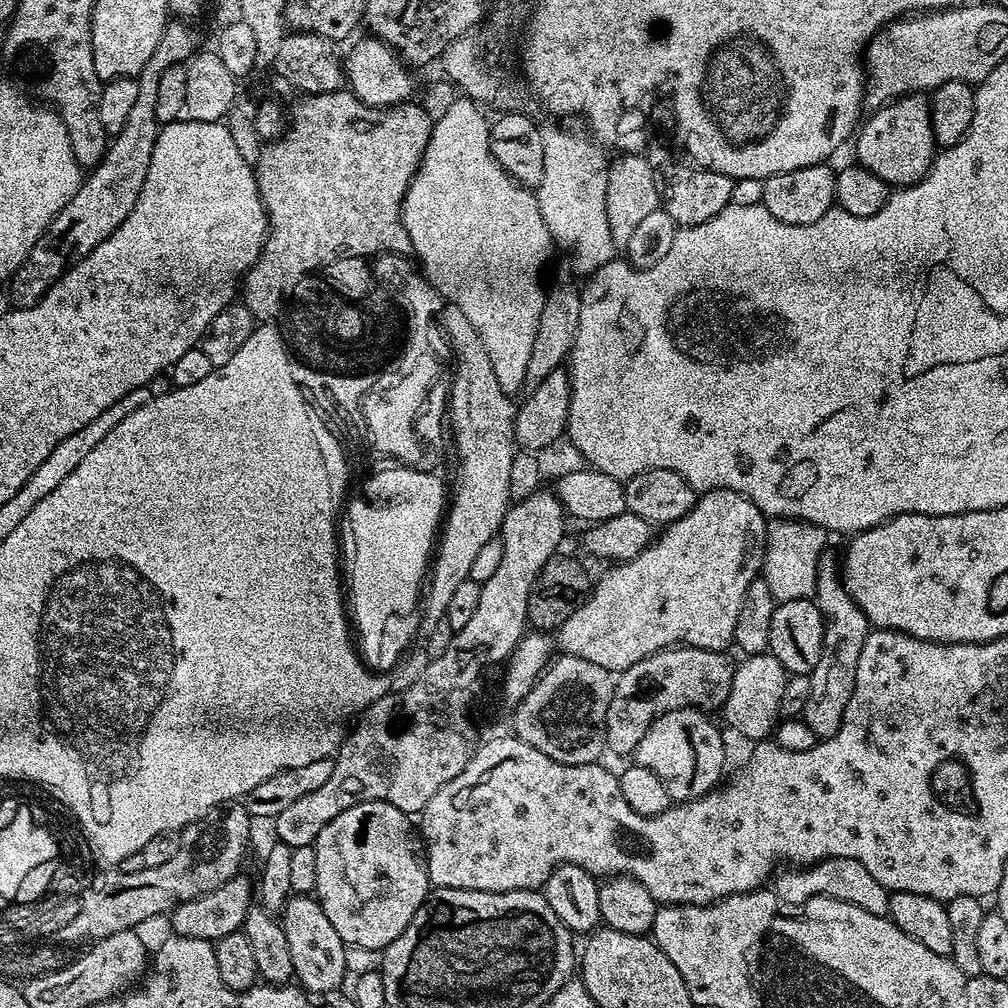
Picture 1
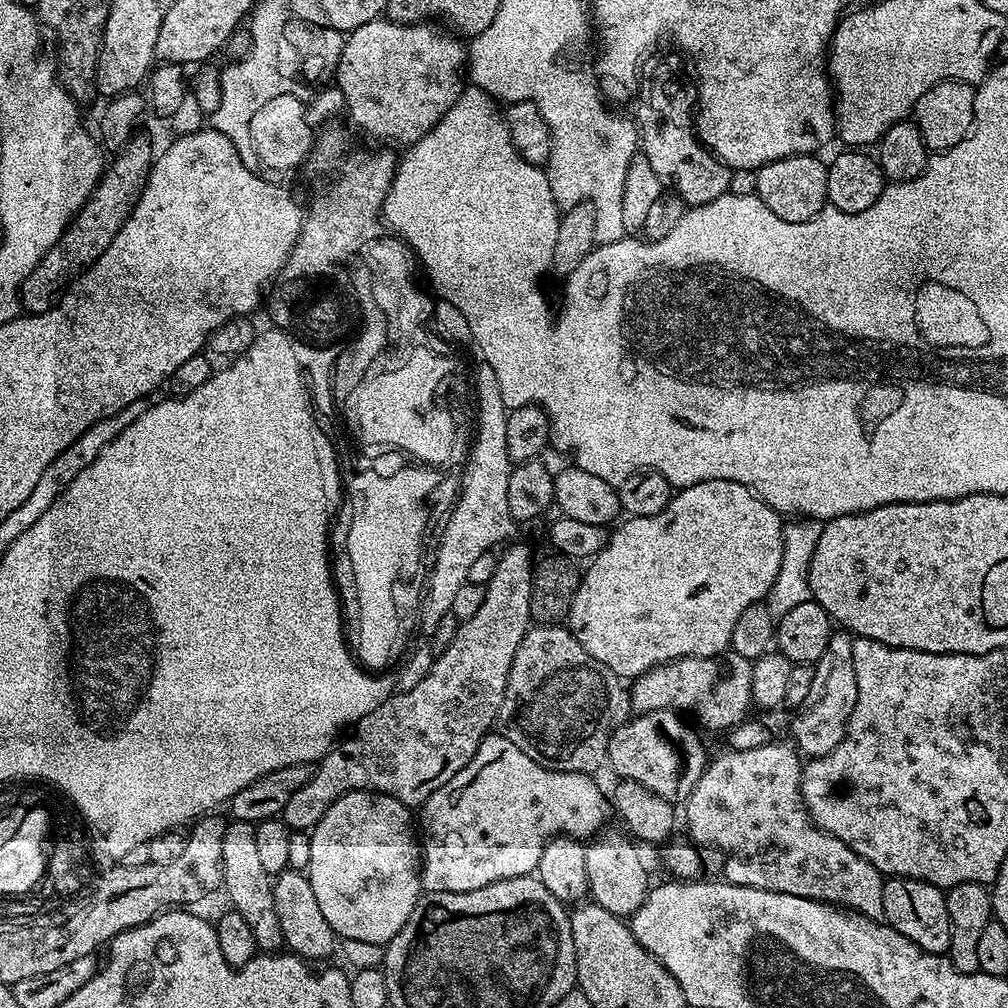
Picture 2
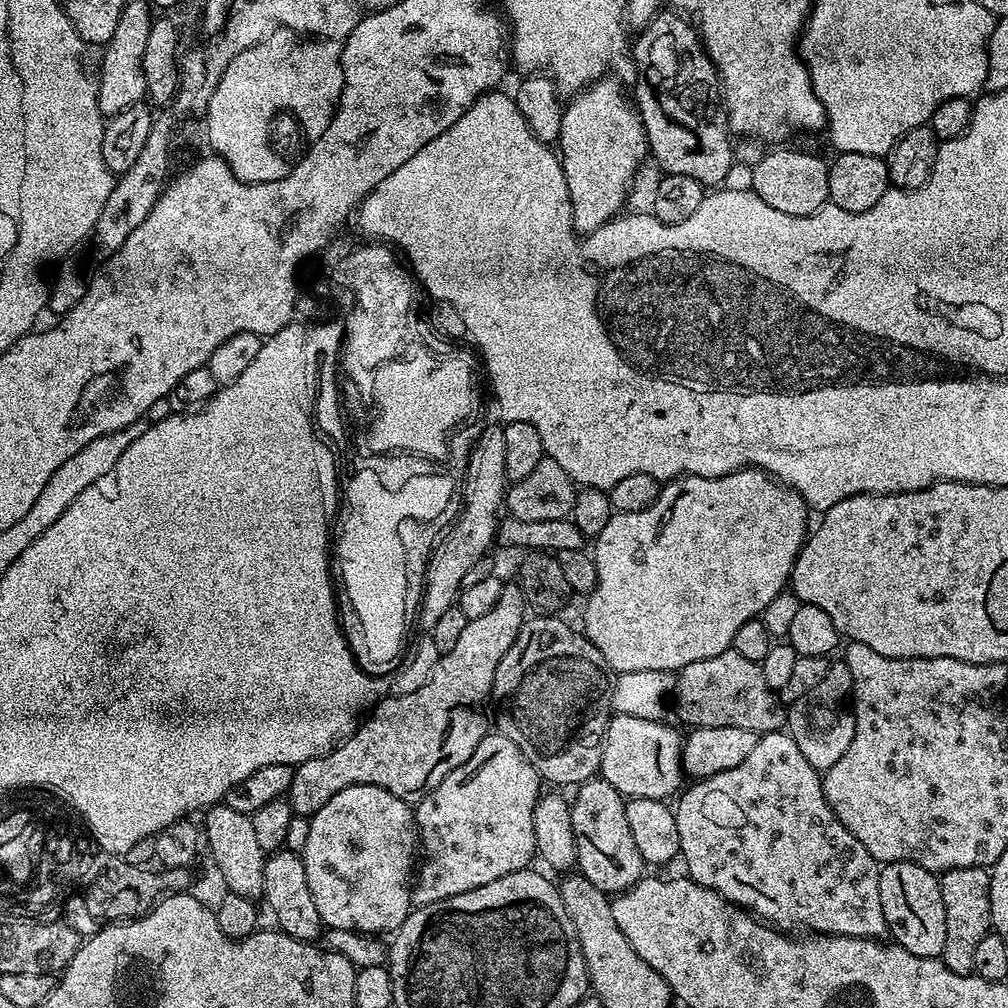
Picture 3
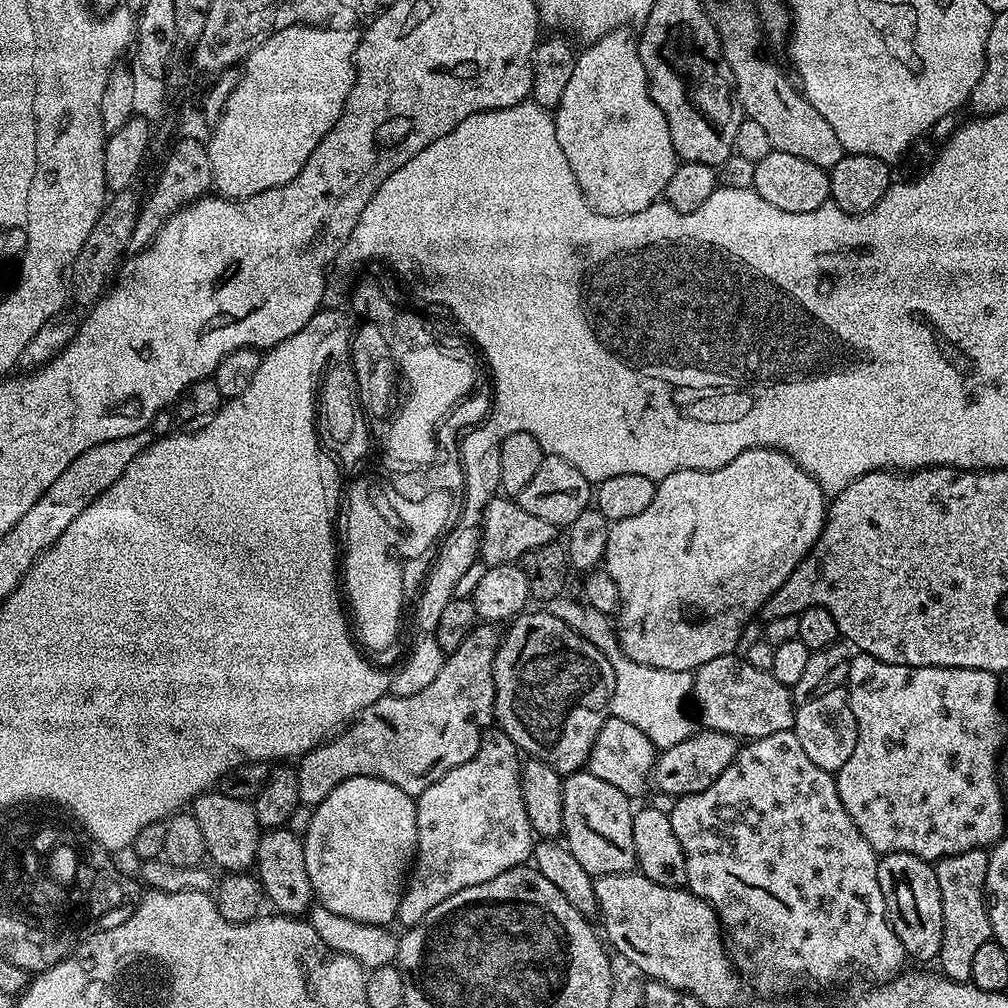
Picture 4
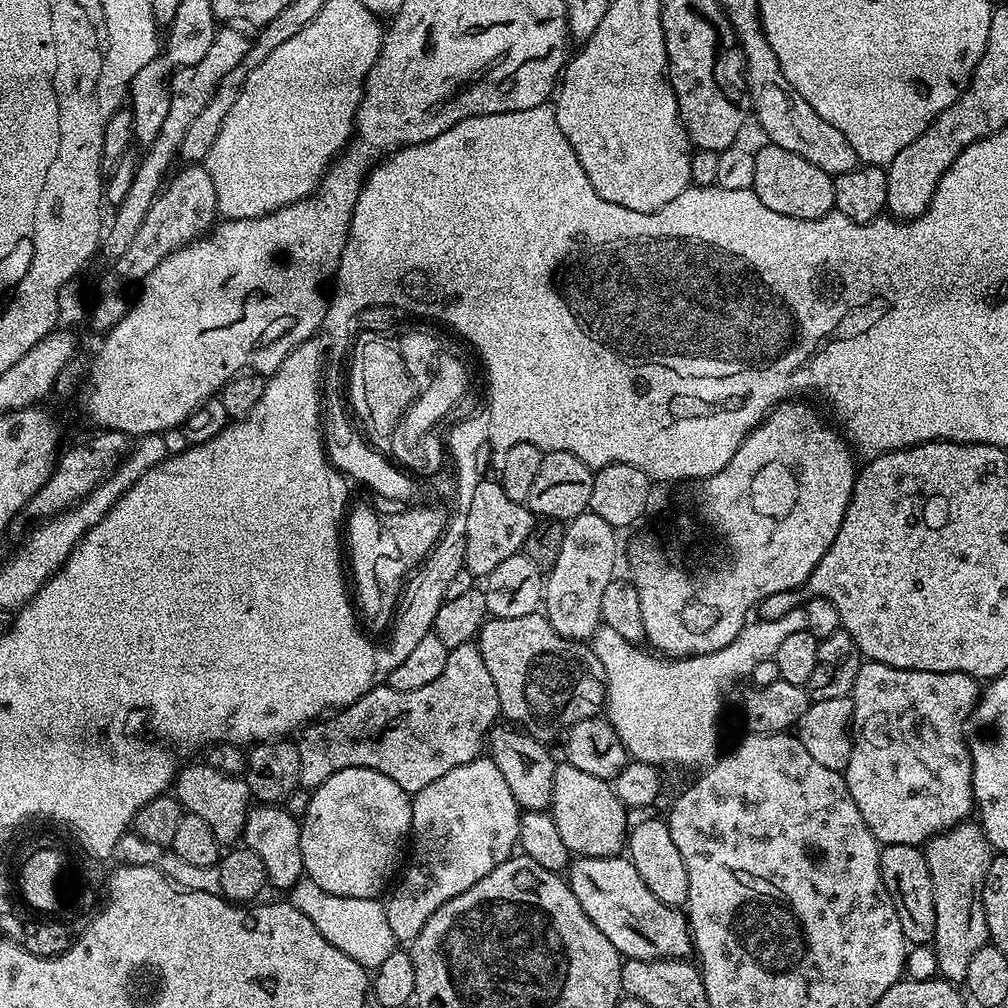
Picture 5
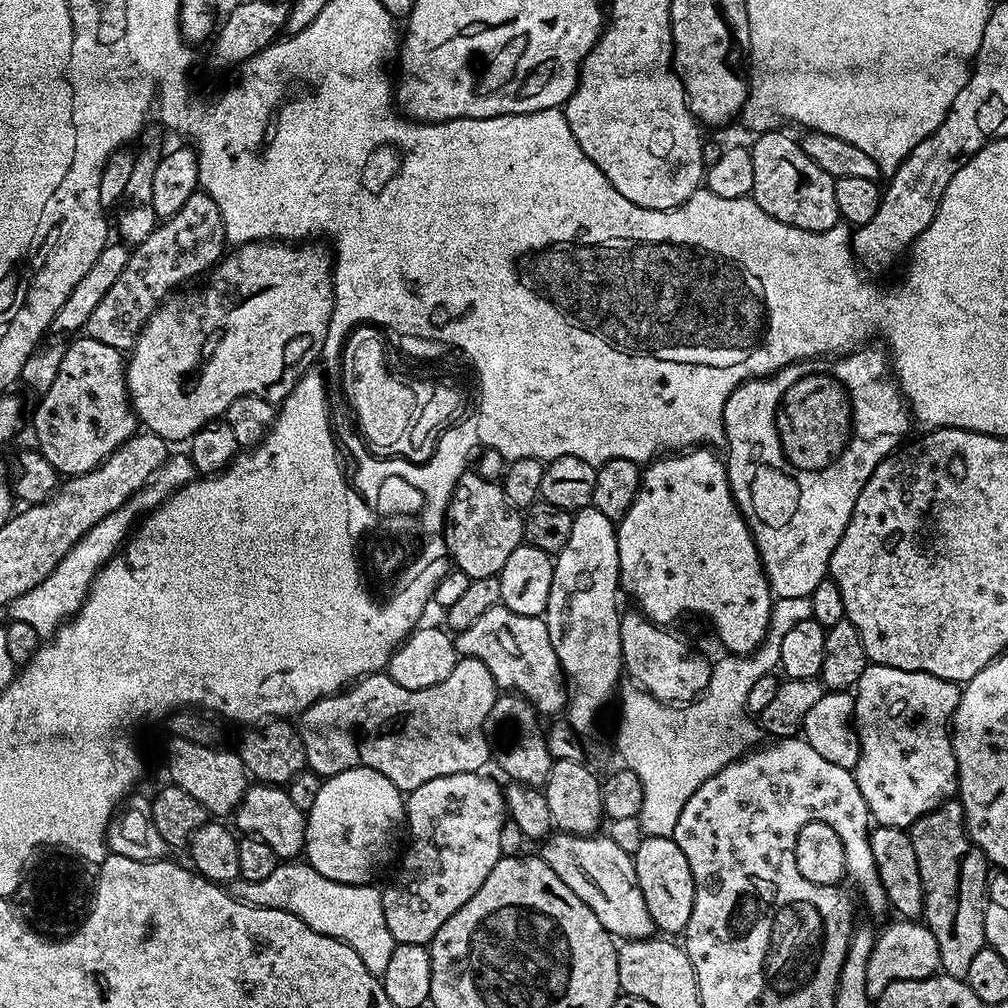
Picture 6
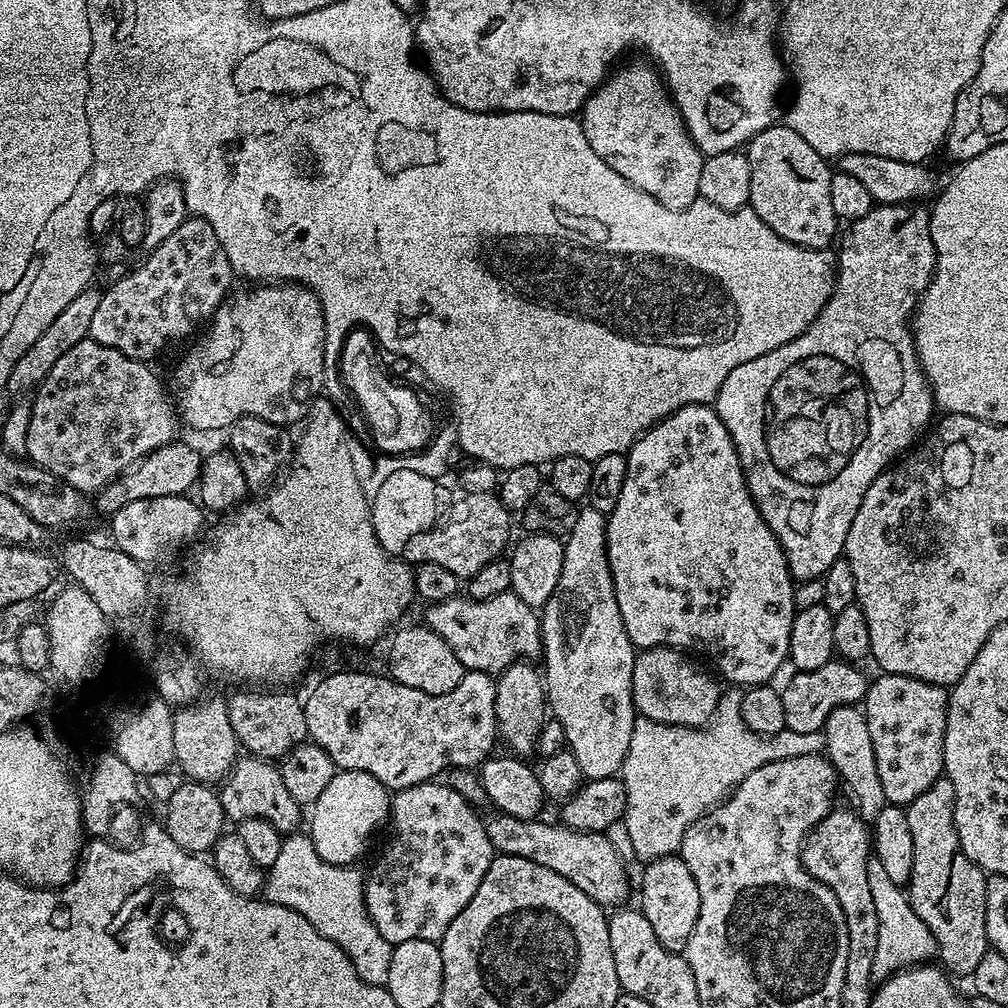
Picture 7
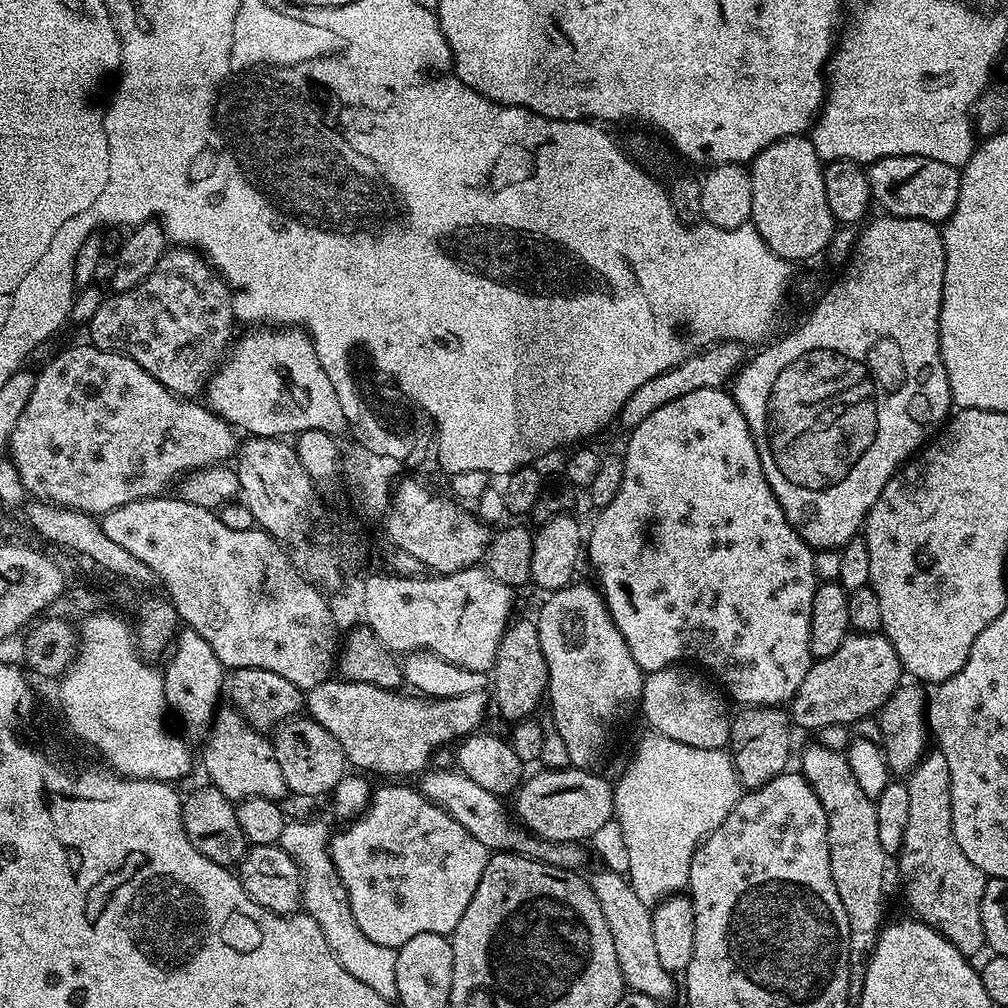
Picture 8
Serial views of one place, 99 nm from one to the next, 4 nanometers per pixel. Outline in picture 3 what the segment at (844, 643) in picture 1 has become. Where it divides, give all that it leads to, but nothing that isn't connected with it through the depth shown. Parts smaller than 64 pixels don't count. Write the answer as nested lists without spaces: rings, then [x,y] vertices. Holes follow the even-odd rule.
[[[842,662],[829,663],[826,675],[810,694],[802,694],[786,712],[786,731],[798,742],[798,750],[806,757],[806,762],[817,770],[826,770],[846,754],[850,742],[854,742],[856,718],[849,704],[852,694],[852,675]]]

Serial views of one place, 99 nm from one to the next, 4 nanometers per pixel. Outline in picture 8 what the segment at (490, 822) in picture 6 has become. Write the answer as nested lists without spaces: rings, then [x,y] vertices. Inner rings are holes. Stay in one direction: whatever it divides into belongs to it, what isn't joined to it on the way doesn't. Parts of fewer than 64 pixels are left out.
[[[404,782],[385,784],[385,788],[371,793],[367,808],[349,823],[353,823],[349,828],[331,837],[330,851],[358,930],[378,946],[397,949],[417,934],[448,936],[455,930],[466,914],[466,906],[470,906],[470,898],[474,898],[474,890],[478,890],[478,882],[482,882],[490,849],[415,787],[407,788]]]

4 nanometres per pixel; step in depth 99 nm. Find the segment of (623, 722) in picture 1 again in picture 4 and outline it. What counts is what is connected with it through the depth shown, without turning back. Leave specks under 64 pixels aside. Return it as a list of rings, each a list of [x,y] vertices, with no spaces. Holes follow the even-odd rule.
[[[733,654],[731,656],[723,656],[722,658],[714,658],[711,662],[706,662],[702,667],[697,668],[692,678],[692,691],[690,693],[690,700],[691,700],[691,703],[693,702],[696,703],[697,713],[695,712],[695,715],[698,717],[698,720],[699,720],[698,715],[700,715],[700,720],[702,723],[704,723],[701,725],[703,725],[703,727],[707,729],[707,731],[721,732],[722,734],[730,734],[731,736],[737,737],[741,741],[744,741],[744,742],[747,742],[750,740],[757,740],[758,738],[762,738],[763,736],[769,736],[770,734],[774,734],[775,732],[790,732],[790,731],[793,731],[793,729],[795,729],[795,726],[796,726],[796,710],[797,710],[798,705],[796,701],[792,699],[791,687],[789,687],[789,685],[783,684],[782,682],[778,682],[778,678],[774,678],[771,672],[767,672],[766,670],[758,670],[758,666],[750,666],[750,662],[748,660],[745,660],[743,655],[740,655],[740,654]]]

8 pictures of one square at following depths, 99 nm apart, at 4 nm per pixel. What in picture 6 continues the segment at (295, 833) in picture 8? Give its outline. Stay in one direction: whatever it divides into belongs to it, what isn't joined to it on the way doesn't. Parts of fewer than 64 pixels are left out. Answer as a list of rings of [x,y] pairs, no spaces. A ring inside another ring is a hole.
[[[280,862],[277,863],[274,874],[262,878],[262,882],[234,880],[227,891],[235,901],[243,904],[255,908],[286,910],[302,918],[302,922],[306,922],[310,930],[318,930],[318,934],[346,942],[346,946],[350,946],[350,950],[354,950],[358,958],[366,962],[366,970],[383,974],[397,942],[390,934],[390,926],[386,926],[386,914],[382,910],[384,893],[374,885],[372,882],[336,882],[334,878],[318,874],[318,870],[314,870],[314,866],[306,862]]]

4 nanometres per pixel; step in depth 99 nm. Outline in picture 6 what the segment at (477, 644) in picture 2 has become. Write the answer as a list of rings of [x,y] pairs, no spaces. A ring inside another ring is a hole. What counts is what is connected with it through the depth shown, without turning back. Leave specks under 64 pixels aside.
[[[460,656],[457,659],[454,670],[450,673],[450,678],[446,678],[446,682],[438,682],[438,686],[426,686],[426,690],[406,690],[406,686],[398,686],[398,682],[391,680],[383,671],[373,672],[372,675],[356,681],[344,691],[336,693],[335,696],[322,698],[299,713],[298,727],[302,746],[306,750],[305,765],[311,771],[317,772],[321,778],[327,778],[351,768],[378,770],[378,774],[386,774],[386,778],[390,778],[390,782],[394,782],[394,786],[398,786],[401,793],[404,794],[413,792],[415,788],[426,782],[434,782],[434,778],[446,778],[450,774],[458,774],[459,772],[480,772],[487,760],[489,763],[494,752],[493,745],[490,743],[490,732],[486,725],[489,723],[497,695],[498,689],[490,670],[486,670],[486,666],[482,662],[478,662],[478,658],[470,658],[469,656]]]

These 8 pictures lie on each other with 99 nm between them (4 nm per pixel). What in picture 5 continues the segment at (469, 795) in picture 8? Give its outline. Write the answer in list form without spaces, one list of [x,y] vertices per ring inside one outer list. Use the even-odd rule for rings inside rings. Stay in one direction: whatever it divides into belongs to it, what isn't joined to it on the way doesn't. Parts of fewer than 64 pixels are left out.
[[[623,855],[606,858],[576,856],[566,869],[566,879],[574,898],[586,910],[590,922],[614,942],[621,957],[630,960],[683,960],[693,955],[692,930],[687,915],[679,907],[658,902],[646,882]]]

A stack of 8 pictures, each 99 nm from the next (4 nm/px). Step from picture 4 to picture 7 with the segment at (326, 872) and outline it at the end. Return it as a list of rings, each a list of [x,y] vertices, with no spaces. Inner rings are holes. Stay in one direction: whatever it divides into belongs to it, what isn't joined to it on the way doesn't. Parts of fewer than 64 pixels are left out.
[[[337,771],[334,778],[330,778],[330,786],[318,794],[316,803],[311,805],[312,812],[312,829],[310,835],[314,842],[314,850],[331,864],[347,864],[349,866],[357,863],[356,859],[363,854],[368,848],[368,843],[372,840],[372,835],[376,832],[376,827],[380,823],[387,821],[390,816],[390,792],[385,788],[378,778],[374,778],[365,772],[346,772]]]

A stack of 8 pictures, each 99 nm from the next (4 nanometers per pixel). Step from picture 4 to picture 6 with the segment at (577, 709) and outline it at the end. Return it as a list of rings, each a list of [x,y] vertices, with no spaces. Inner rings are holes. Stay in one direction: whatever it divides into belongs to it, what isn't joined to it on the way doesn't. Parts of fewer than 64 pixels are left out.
[[[497,606],[486,610],[486,614],[482,614],[482,618],[478,618],[466,630],[455,633],[454,639],[456,651],[460,656],[478,658],[478,662],[482,662],[486,666],[486,670],[490,670],[497,689],[529,700],[533,708],[540,714],[545,714],[544,712],[560,714],[565,711],[570,697],[569,685],[566,683],[563,667],[551,645],[550,634],[547,633],[547,622],[543,618],[514,614],[514,610]]]

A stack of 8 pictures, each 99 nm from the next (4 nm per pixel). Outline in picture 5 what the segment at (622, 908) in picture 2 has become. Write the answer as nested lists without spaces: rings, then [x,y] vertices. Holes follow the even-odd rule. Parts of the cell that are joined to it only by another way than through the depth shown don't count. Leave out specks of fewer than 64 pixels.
[[[567,762],[557,763],[554,770],[554,790],[550,809],[558,826],[558,835],[566,842],[569,853],[590,858],[618,856],[625,851],[630,829],[626,826],[628,809],[616,797],[616,789],[586,770]]]

